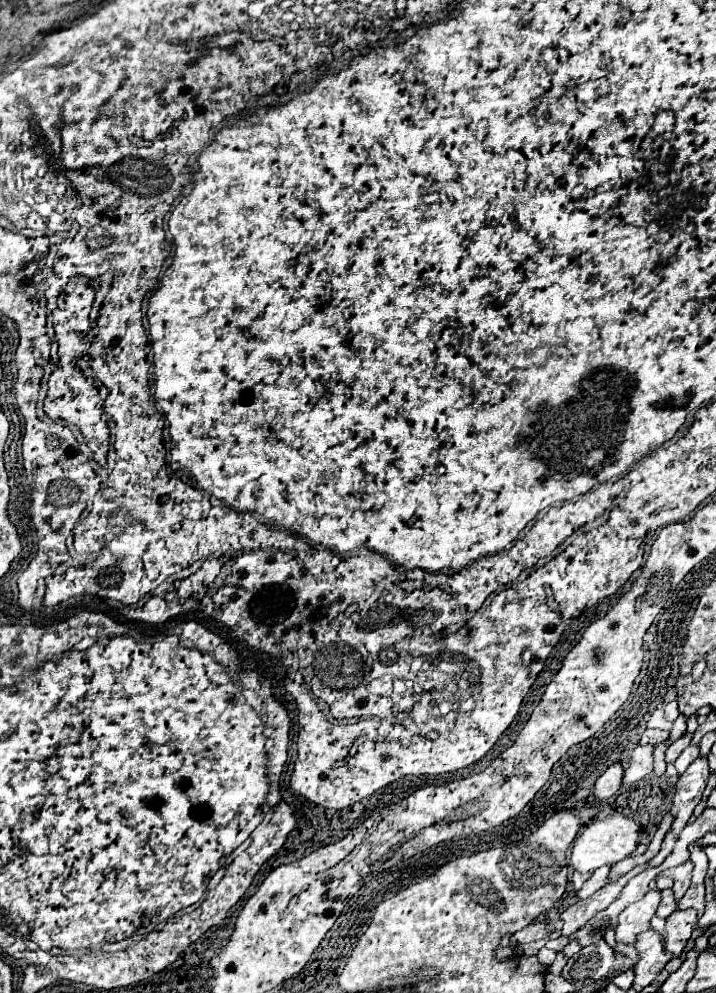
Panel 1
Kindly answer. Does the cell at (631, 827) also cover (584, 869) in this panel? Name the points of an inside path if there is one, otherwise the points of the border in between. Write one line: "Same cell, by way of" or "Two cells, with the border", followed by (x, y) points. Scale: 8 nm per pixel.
Same cell, by way of (605, 838)

